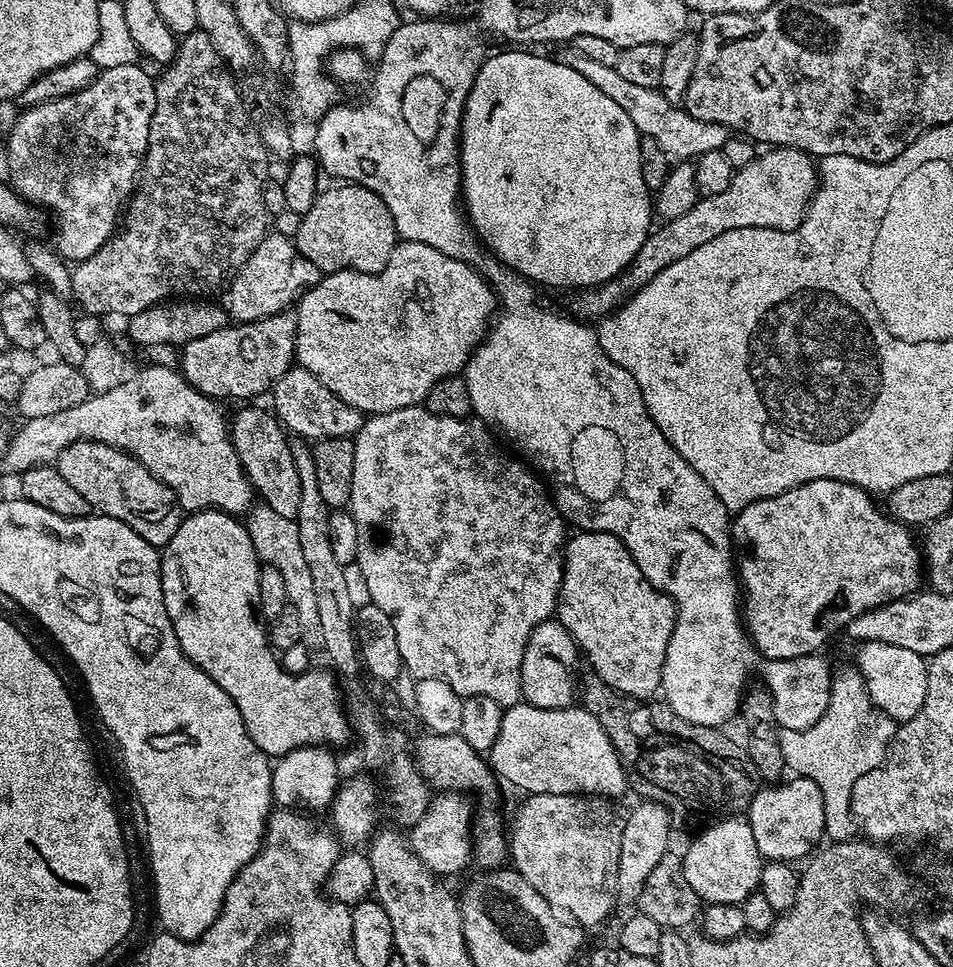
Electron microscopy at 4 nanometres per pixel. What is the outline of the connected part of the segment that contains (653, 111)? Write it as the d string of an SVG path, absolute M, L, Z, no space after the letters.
M573 50L559 53L558 59L561 64L578 70L578 74L582 74L582 78L594 82L594 86L598 86L598 90L602 90L602 94L606 94L606 98L618 102L618 106L622 106L622 110L626 110L626 114L630 114L630 122L634 122L640 135L654 138L654 142L658 142L658 146L662 146L662 150L669 158L688 162L707 152L721 151L728 141L730 135L728 125L718 122L702 122L698 118L694 118L682 106L669 102L663 92L655 88L631 84L628 79L622 78L622 74L618 74L615 67L594 62L593 59Z

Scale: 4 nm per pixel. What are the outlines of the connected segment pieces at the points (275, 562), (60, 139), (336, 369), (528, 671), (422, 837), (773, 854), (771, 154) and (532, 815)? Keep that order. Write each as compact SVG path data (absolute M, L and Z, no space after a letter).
M260 502L247 513L246 527L256 547L256 557L264 564L272 564L282 574L286 582L288 603L298 614L302 622L303 643L320 644L320 627L318 626L318 597L314 595L314 585L310 578L310 566L306 566L306 557L302 554L302 545L298 542L298 526L295 520L282 518L274 514L264 503Z
M135 63L103 69L86 90L23 109L8 132L7 183L28 203L43 206L49 213L56 212L60 229L56 232L54 248L69 262L90 258L114 235L122 220L122 209L138 183L156 105L155 79L140 67Z
M400 240L396 249L390 254L390 262L386 262L381 272L354 272L351 268L344 268L340 272L321 275L320 281L300 297L294 311L296 313L295 363L306 369L311 376L316 376L318 382L322 382L326 390L342 398L342 402L354 406L361 414L375 414L423 405L438 382L451 376L461 375L474 349L484 343L488 329L498 312L498 297L495 288L472 265L458 258L450 258L442 254L442 250L434 250L434 246L426 246L426 242Z
M553 618L551 620L543 620L531 631L531 636L528 639L527 648L523 654L523 664L522 664L522 696L521 699L530 705L538 706L539 709L560 709L560 708L571 708L573 707L575 698L578 696L578 672L576 676L576 656L578 660L578 649L576 646L576 639L570 634L570 630L566 630L566 626L562 626L558 618Z
M443 791L440 796L431 801L428 812L416 824L411 825L406 839L412 849L420 856L420 861L437 877L448 878L460 871L474 856L472 843L472 826L474 823L474 808L468 805L469 800L458 792Z
M797 776L791 779L759 789L746 810L754 842L761 857L767 861L796 862L804 855L807 857L815 849L814 844L823 837L825 804L822 790L812 779Z
M772 146L761 151L754 162L750 162L750 166L733 171L730 186L726 186L722 194L701 196L694 207L682 214L682 218L661 223L649 232L642 250L638 250L632 263L619 276L595 288L581 291L579 296L580 308L585 312L583 315L595 318L612 315L632 293L662 274L666 266L674 266L678 258L686 258L690 250L706 246L706 242L710 242L710 238L718 238L718 234L746 228L773 228L789 232L800 227L817 187L818 164L807 152L783 146Z
M583 794L529 795L516 816L516 826L510 830L510 860L516 871L546 898L546 902L567 914L581 929L600 924L616 908L618 858L622 854L624 820L616 817L609 801Z

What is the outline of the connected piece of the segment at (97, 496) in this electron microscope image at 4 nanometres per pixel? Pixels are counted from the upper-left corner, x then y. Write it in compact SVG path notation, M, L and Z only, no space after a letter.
M79 440L58 457L54 467L60 471L62 478L86 498L89 509L93 513L118 518L118 522L126 522L130 530L137 532L146 542L150 542L157 550L174 538L182 519L180 501L176 499L174 490L166 486L142 462L138 462L129 454L114 446L106 446L93 440Z

